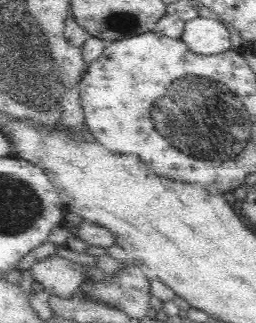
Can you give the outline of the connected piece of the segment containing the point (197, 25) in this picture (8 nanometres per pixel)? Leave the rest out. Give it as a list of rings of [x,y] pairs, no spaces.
[[[199,16],[185,22],[181,40],[199,55],[227,52],[231,47],[229,31],[219,20]]]

